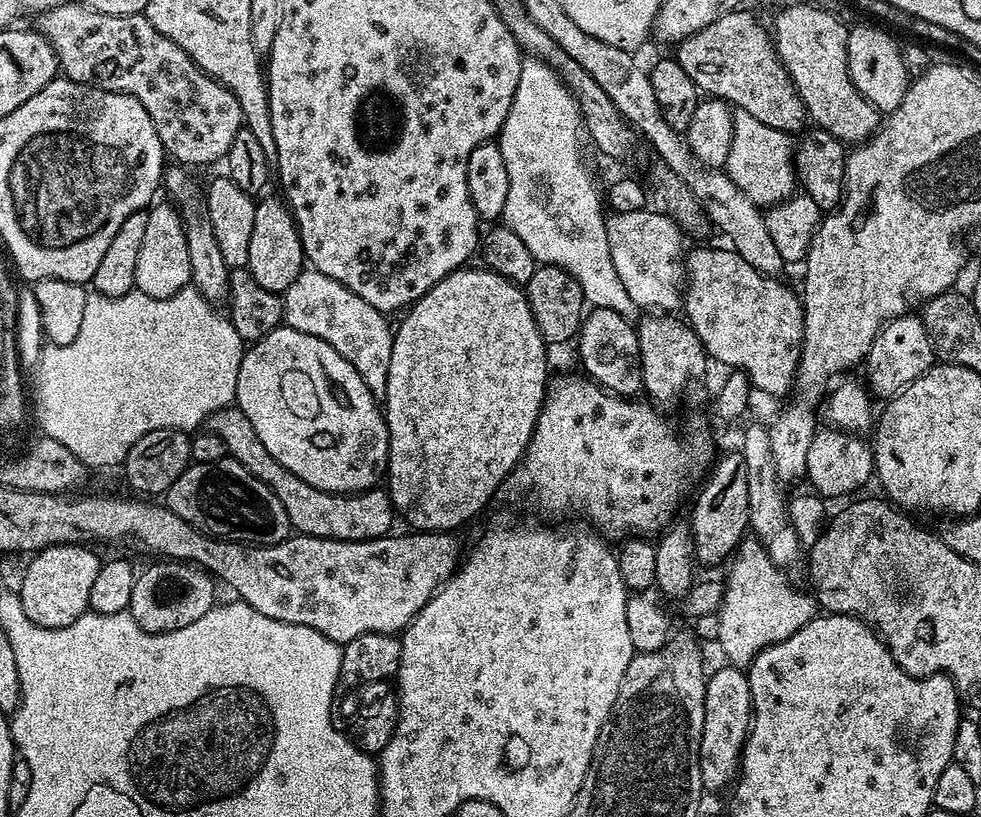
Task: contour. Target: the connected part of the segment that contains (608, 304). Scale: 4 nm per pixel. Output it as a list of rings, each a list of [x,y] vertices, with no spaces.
[[[528,58],[520,65],[518,90],[514,90],[510,114],[506,114],[506,122],[498,137],[502,158],[506,158],[506,174],[510,178],[510,194],[506,194],[503,223],[514,230],[518,238],[522,238],[524,245],[530,249],[530,254],[534,254],[537,265],[553,264],[566,270],[566,274],[570,274],[574,282],[582,286],[585,301],[592,308],[610,308],[614,310],[614,314],[629,317],[632,312],[637,311],[637,306],[630,294],[626,294],[622,278],[618,278],[614,271],[614,262],[610,258],[610,242],[606,242],[606,212],[602,207],[602,194],[596,190],[591,174],[580,161],[580,136],[582,140],[584,119],[580,116],[575,98],[567,88],[548,88],[548,76],[550,77],[550,69],[543,60]]]

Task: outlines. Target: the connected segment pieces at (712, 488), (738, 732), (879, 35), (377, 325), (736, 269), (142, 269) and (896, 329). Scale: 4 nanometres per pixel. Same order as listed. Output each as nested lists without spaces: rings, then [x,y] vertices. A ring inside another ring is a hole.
[[[743,451],[728,452],[715,464],[716,461],[703,481],[704,489],[696,496],[696,505],[692,508],[692,520],[690,519],[696,560],[704,564],[720,564],[724,559],[725,563],[740,547],[741,540],[745,539],[749,531]]]
[[[735,666],[723,667],[706,679],[706,718],[702,722],[700,773],[705,789],[708,790],[727,789],[737,779],[740,755],[744,752],[748,729],[752,726],[752,699],[747,671]]]
[[[852,24],[848,29],[848,69],[856,89],[881,114],[898,110],[906,94],[910,77],[900,53],[901,45],[891,36],[891,31],[883,32],[883,27],[872,24]]]
[[[315,270],[300,272],[282,295],[284,324],[294,330],[302,330],[302,334],[322,338],[322,342],[334,346],[334,350],[338,350],[338,354],[342,354],[342,358],[358,370],[372,395],[383,398],[386,378],[390,374],[390,350],[394,335],[393,325],[388,325],[389,317],[374,310],[370,302],[362,302],[362,298],[346,290],[342,282],[334,282],[334,278],[326,278],[326,274]]]
[[[696,248],[687,253],[684,262],[686,283],[682,293],[682,312],[685,312],[686,323],[696,331],[705,353],[715,363],[717,360],[720,364],[729,364],[729,369],[744,372],[757,393],[787,397],[794,387],[796,363],[800,360],[800,343],[804,337],[801,297],[797,293],[795,296],[783,284],[783,279],[764,276],[744,262],[738,253],[724,248]]]
[[[171,203],[159,204],[148,212],[146,234],[142,238],[142,250],[138,250],[138,266],[134,269],[135,291],[150,294],[150,298],[170,298],[189,287],[190,253],[186,251],[186,234],[179,212]]]
[[[919,315],[900,316],[889,324],[885,323],[870,346],[866,361],[867,387],[873,397],[891,398],[906,386],[913,384],[921,374],[932,367],[933,363],[932,343],[926,334],[923,319]]]

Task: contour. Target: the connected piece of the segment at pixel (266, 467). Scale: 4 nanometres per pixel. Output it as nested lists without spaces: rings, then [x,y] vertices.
[[[229,406],[218,410],[208,417],[206,428],[207,431],[218,434],[218,438],[222,438],[222,442],[226,442],[226,450],[231,459],[239,462],[246,470],[250,470],[250,474],[254,474],[254,478],[261,480],[269,490],[276,494],[278,502],[282,502],[282,510],[286,510],[289,525],[299,535],[317,536],[327,540],[376,540],[379,536],[387,536],[393,531],[392,516],[394,520],[394,509],[392,500],[383,487],[377,486],[367,488],[365,492],[341,494],[318,490],[314,486],[310,486],[310,482],[298,478],[298,474],[290,474],[290,470],[286,470],[286,466],[282,466],[282,462],[278,462],[274,458],[274,454],[270,454],[270,450],[266,450],[266,446],[262,446],[258,434],[254,434],[254,426],[250,426],[250,418],[246,418],[246,414],[242,414],[240,408]]]

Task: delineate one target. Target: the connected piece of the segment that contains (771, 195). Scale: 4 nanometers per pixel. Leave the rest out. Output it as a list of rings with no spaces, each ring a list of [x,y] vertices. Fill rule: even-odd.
[[[739,110],[733,111],[734,140],[730,142],[730,154],[726,171],[728,176],[758,206],[773,206],[782,203],[797,191],[794,144],[789,133],[779,132],[758,118]]]

